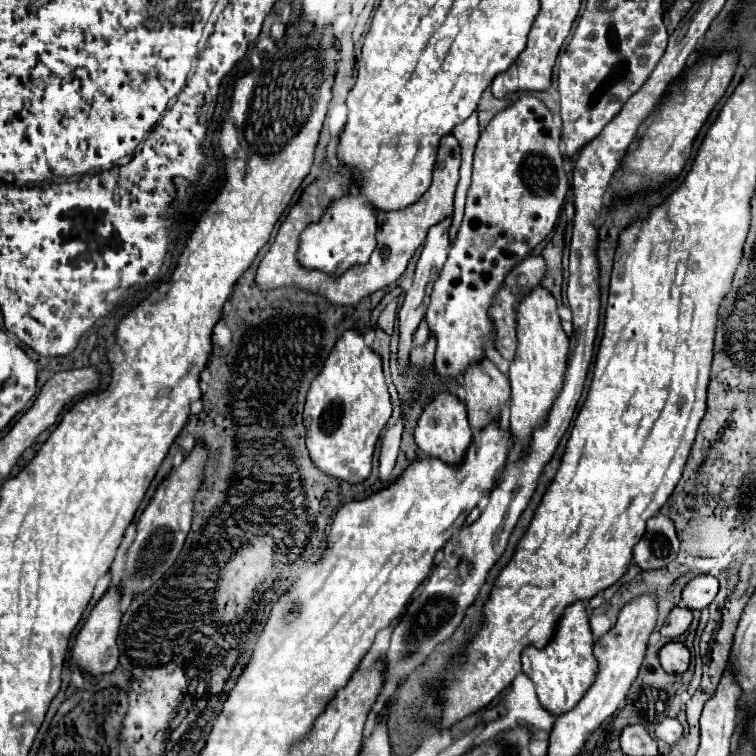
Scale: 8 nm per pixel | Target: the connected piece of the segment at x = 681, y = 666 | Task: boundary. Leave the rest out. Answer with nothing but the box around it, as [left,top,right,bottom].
[659,642,691,674]

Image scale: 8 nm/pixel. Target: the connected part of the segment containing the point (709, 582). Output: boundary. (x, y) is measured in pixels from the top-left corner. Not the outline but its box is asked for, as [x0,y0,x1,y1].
[683,576,719,610]

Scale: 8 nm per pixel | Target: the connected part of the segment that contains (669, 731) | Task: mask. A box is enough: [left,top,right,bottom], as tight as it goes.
[655,718,683,744]

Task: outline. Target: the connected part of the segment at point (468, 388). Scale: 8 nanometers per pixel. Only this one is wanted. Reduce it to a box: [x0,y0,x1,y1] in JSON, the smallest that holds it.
[463,358,511,430]

